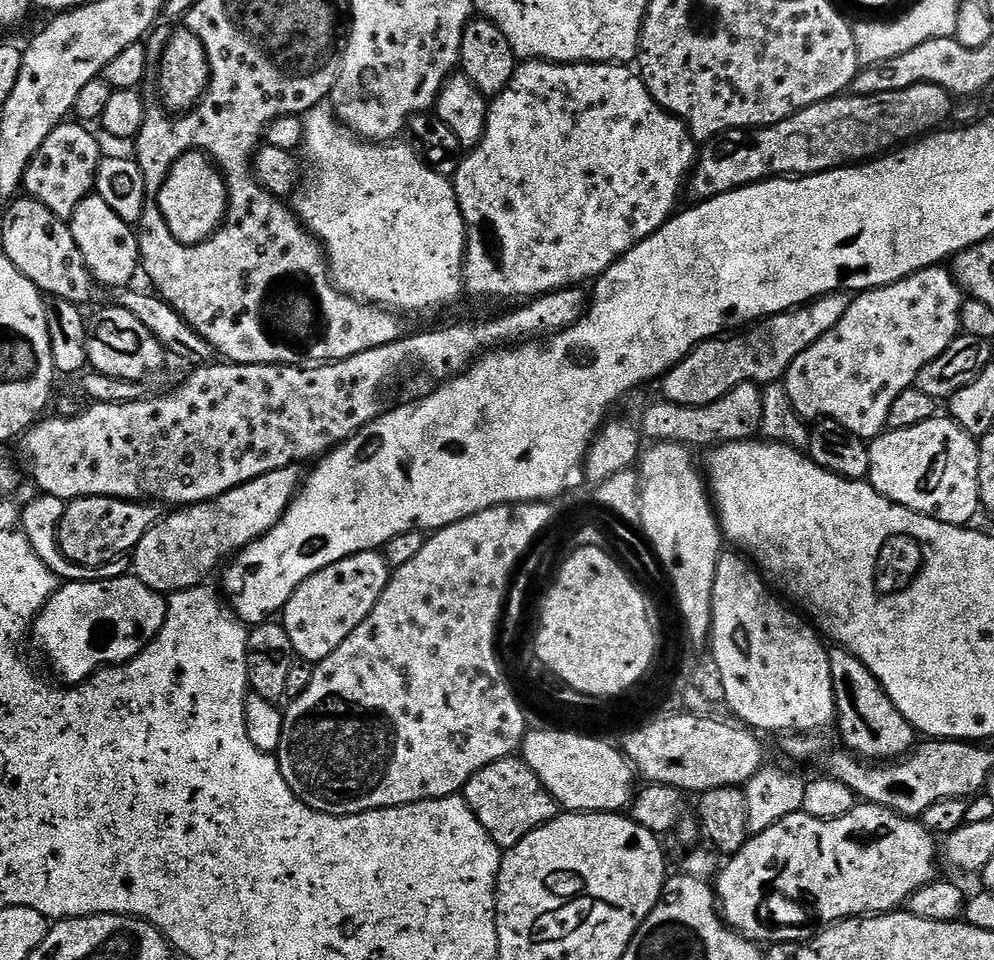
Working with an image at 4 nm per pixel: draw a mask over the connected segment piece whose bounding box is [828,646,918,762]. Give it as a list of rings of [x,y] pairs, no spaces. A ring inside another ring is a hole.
[[[839,646],[828,648],[830,658],[830,682],[834,686],[834,702],[836,703],[836,718],[834,728],[840,731],[840,740],[845,749],[855,752],[857,756],[868,762],[891,762],[912,751],[918,740],[918,733],[915,728],[898,714],[894,702],[886,694],[884,687],[866,670],[866,666],[854,654],[850,654]]]

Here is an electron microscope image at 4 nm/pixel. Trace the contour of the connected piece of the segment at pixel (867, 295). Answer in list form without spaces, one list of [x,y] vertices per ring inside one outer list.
[[[926,266],[921,272],[910,272],[906,278],[893,280],[890,286],[861,291],[853,299],[852,305],[846,310],[846,314],[842,316],[842,320],[838,322],[836,328],[830,329],[826,335],[818,338],[804,353],[798,354],[792,364],[790,364],[782,383],[784,389],[788,392],[788,397],[794,406],[794,410],[804,417],[805,421],[833,420],[841,424],[847,432],[851,432],[853,436],[859,436],[865,442],[875,440],[881,432],[885,431],[888,415],[890,414],[890,406],[894,406],[894,398],[898,398],[898,394],[902,394],[902,390],[913,387],[916,383],[916,376],[922,370],[922,366],[926,366],[926,362],[934,362],[934,358],[938,358],[938,354],[942,354],[942,350],[946,350],[946,346],[950,346],[950,342],[954,342],[956,337],[961,335],[960,314],[965,303],[965,293],[960,285],[957,284],[956,277],[944,266]]]

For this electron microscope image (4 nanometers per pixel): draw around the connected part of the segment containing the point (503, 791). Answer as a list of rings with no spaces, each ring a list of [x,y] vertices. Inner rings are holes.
[[[513,754],[478,770],[470,782],[466,782],[462,799],[476,816],[476,822],[486,830],[493,842],[507,850],[513,848],[526,834],[544,824],[549,824],[558,814],[556,800],[542,786],[538,774],[519,755]]]

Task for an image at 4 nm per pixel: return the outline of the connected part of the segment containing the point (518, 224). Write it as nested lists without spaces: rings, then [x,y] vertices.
[[[530,60],[521,63],[512,76],[512,81],[494,97],[488,106],[488,121],[482,134],[482,138],[477,142],[475,148],[471,149],[456,165],[456,175],[454,177],[454,187],[460,213],[464,219],[464,231],[466,239],[464,242],[464,270],[462,273],[463,283],[466,285],[466,292],[472,296],[489,296],[492,300],[516,300],[521,298],[535,298],[544,295],[546,292],[557,292],[560,288],[570,288],[583,285],[583,280],[589,282],[595,281],[604,271],[607,270],[614,261],[622,256],[628,255],[628,252],[636,244],[642,243],[647,236],[652,236],[659,230],[663,224],[667,224],[677,211],[676,203],[680,200],[680,187],[685,187],[686,177],[691,173],[698,155],[697,141],[693,140],[692,133],[688,131],[683,120],[672,115],[671,112],[665,112],[654,102],[654,98],[646,90],[644,81],[629,65],[626,64],[554,64],[547,60]]]

